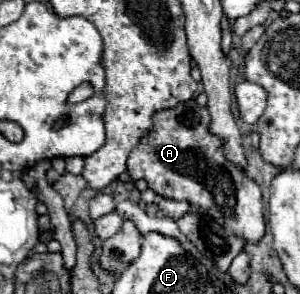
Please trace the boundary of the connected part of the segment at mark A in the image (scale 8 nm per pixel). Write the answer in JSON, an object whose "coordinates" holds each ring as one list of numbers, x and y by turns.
{"coordinates":[[194,99,154,115,154,127,130,151,128,173,132,181,146,179,148,187,164,199,188,201,214,215,244,241,260,241,264,235,262,193,242,167,234,165,222,149,222,139,210,133,210,113]]}

